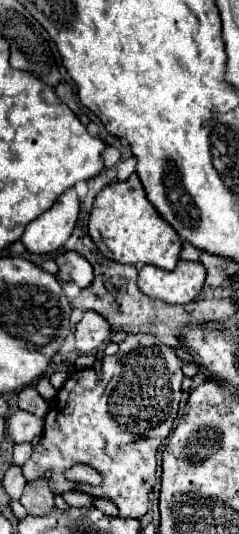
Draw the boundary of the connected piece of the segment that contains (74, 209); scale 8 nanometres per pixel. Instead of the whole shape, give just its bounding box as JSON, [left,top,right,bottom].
[21,189,79,255]

